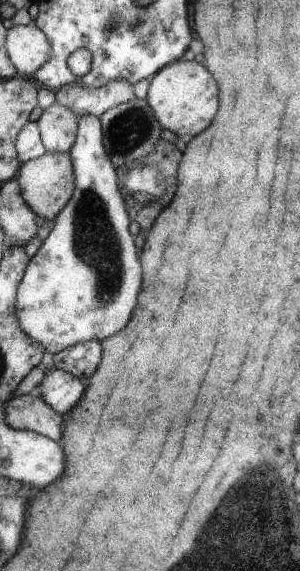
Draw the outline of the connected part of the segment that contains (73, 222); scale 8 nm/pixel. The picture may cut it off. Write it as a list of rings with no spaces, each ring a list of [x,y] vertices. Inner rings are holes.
[[[94,114],[81,115],[77,139],[69,154],[76,174],[76,188],[69,203],[55,217],[52,231],[29,259],[17,293],[19,322],[25,332],[36,338],[52,355],[80,342],[101,342],[124,329],[136,307],[136,297],[142,283],[142,267],[134,247],[134,237],[130,235],[128,207],[119,190],[119,171],[106,153],[100,117]]]

